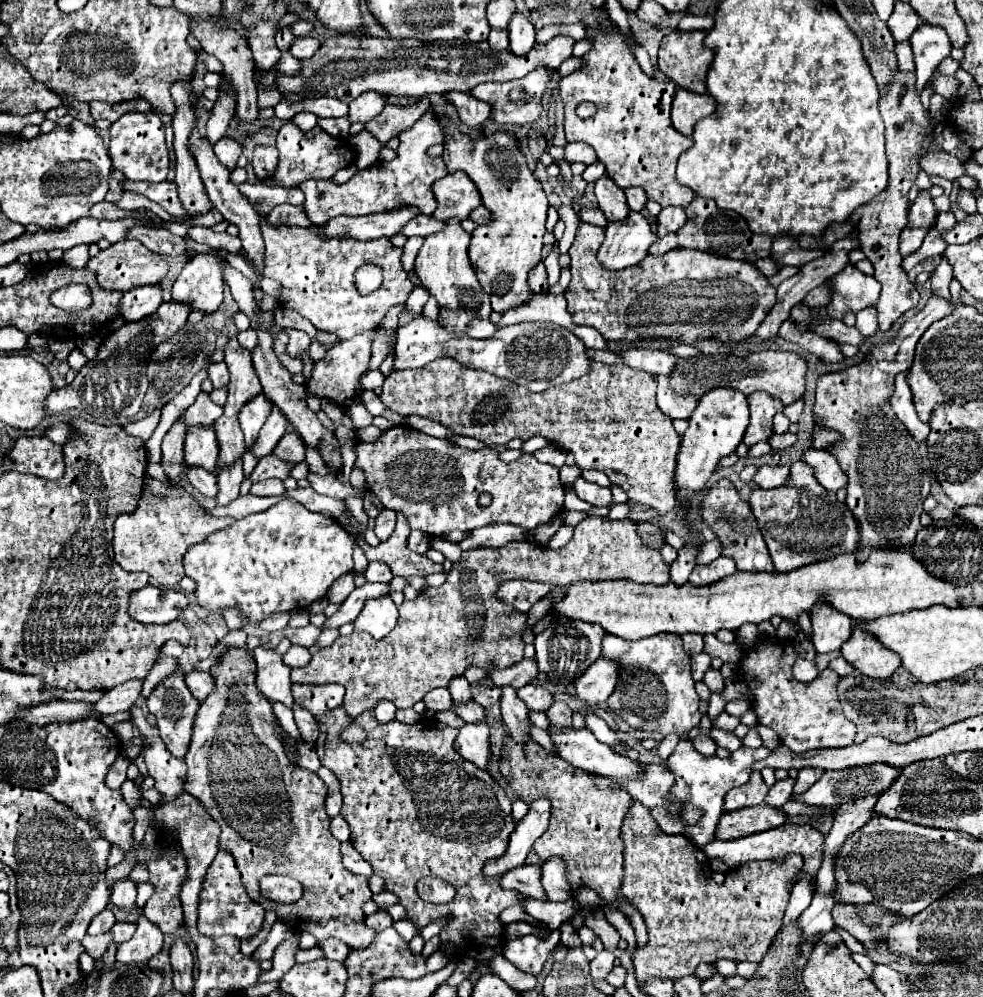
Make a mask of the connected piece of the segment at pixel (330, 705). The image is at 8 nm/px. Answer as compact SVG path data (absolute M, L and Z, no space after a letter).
M293 685L291 687L295 703L307 707L313 715L327 713L343 703L343 685Z

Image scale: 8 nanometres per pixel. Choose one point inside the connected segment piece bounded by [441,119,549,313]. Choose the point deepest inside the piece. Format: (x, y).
(502, 252)

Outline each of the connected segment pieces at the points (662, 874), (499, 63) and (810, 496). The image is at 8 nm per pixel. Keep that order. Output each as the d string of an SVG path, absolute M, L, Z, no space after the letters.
M633 801L629 813L623 819L621 839L625 843L625 877L621 891L643 915L649 931L647 947L633 955L633 965L639 981L645 977L679 979L691 975L699 963L715 963L717 959L759 963L765 957L773 937L781 929L781 919L791 893L789 881L797 875L803 863L799 855L791 855L779 865L775 861L746 863L727 872L724 883L717 885L711 879L707 855L691 845L687 837L673 839L671 835L665 835L651 817L651 811L645 805L639 805L639 801Z
M339 35L323 41L317 55L301 61L301 73L291 77L277 77L277 85L281 93L293 91L301 93L307 99L313 97L337 97L345 103L351 103L365 91L377 93L399 93L399 97L423 97L431 93L447 93L447 91L465 91L469 93L475 85L487 81L511 81L525 77L533 69L547 65L551 69L559 69L559 65L571 57L575 39L571 37L553 37L547 43L535 43L535 49L523 57L515 57L509 49L493 51L487 41L417 41L417 39L381 39L381 37L351 37Z
M803 461L791 465L791 477L787 483L799 485L783 485L768 490L759 488L749 497L751 511L769 547L775 571L793 571L815 561L853 553L859 541L859 529L847 505L839 503L835 493L823 489L815 479L813 469Z

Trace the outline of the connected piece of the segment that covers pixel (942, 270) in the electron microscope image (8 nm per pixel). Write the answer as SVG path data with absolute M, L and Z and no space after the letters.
M941 255L941 263L939 263L939 267L937 267L931 283L935 283L935 287L937 287L937 283L945 283L945 285L941 285L941 287L947 287L947 283L949 283L951 279L953 279L953 275L951 275L951 265L947 265L947 257Z

